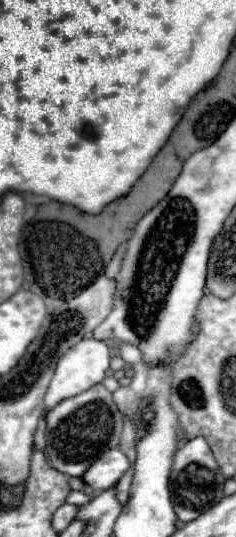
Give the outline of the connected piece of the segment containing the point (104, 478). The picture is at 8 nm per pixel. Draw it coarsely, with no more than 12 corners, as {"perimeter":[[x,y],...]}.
{"perimeter":[[119,448],[107,450],[83,480],[101,492],[115,486],[129,470]]}

